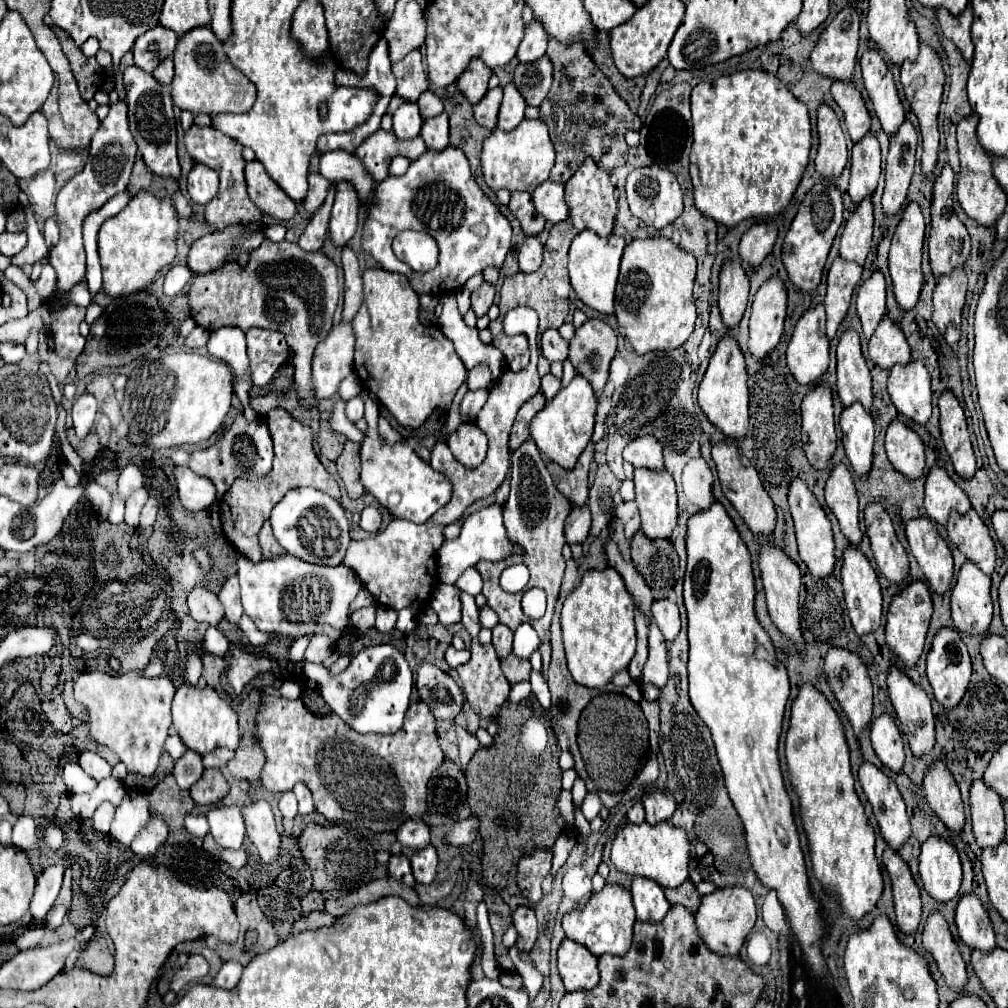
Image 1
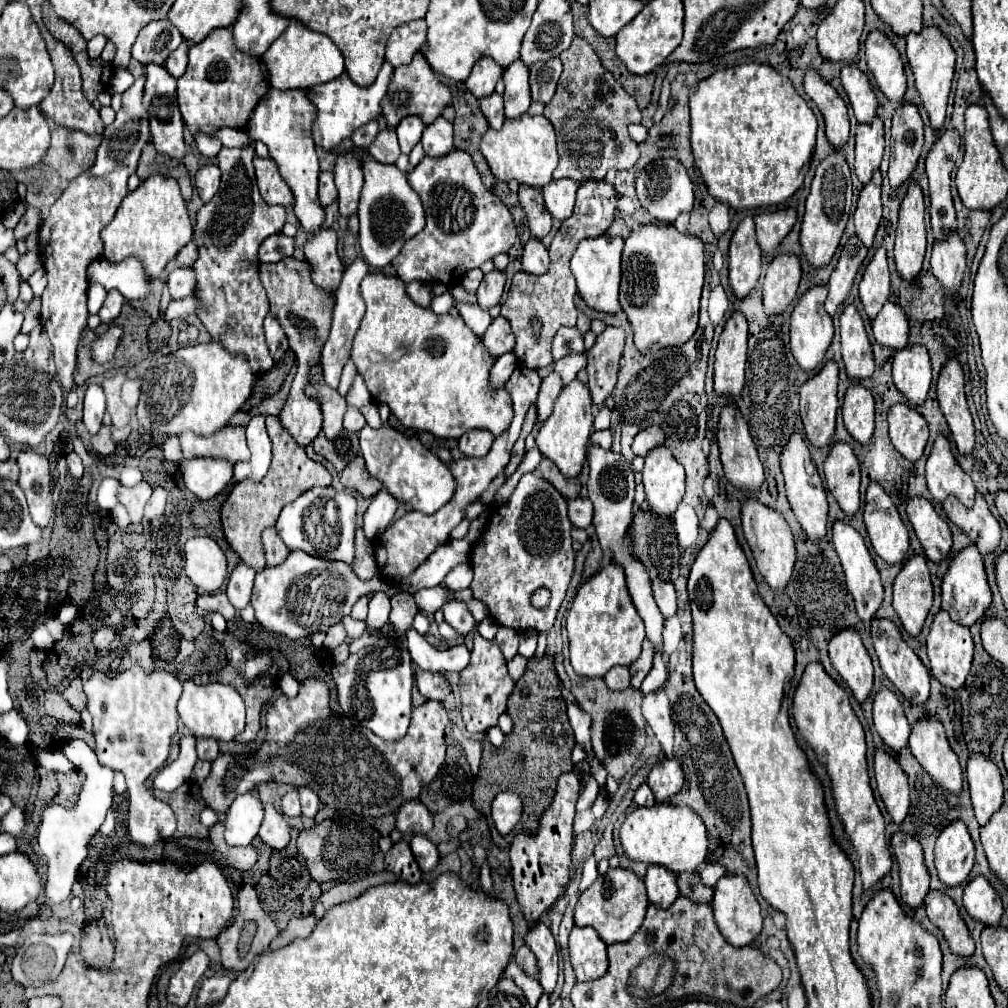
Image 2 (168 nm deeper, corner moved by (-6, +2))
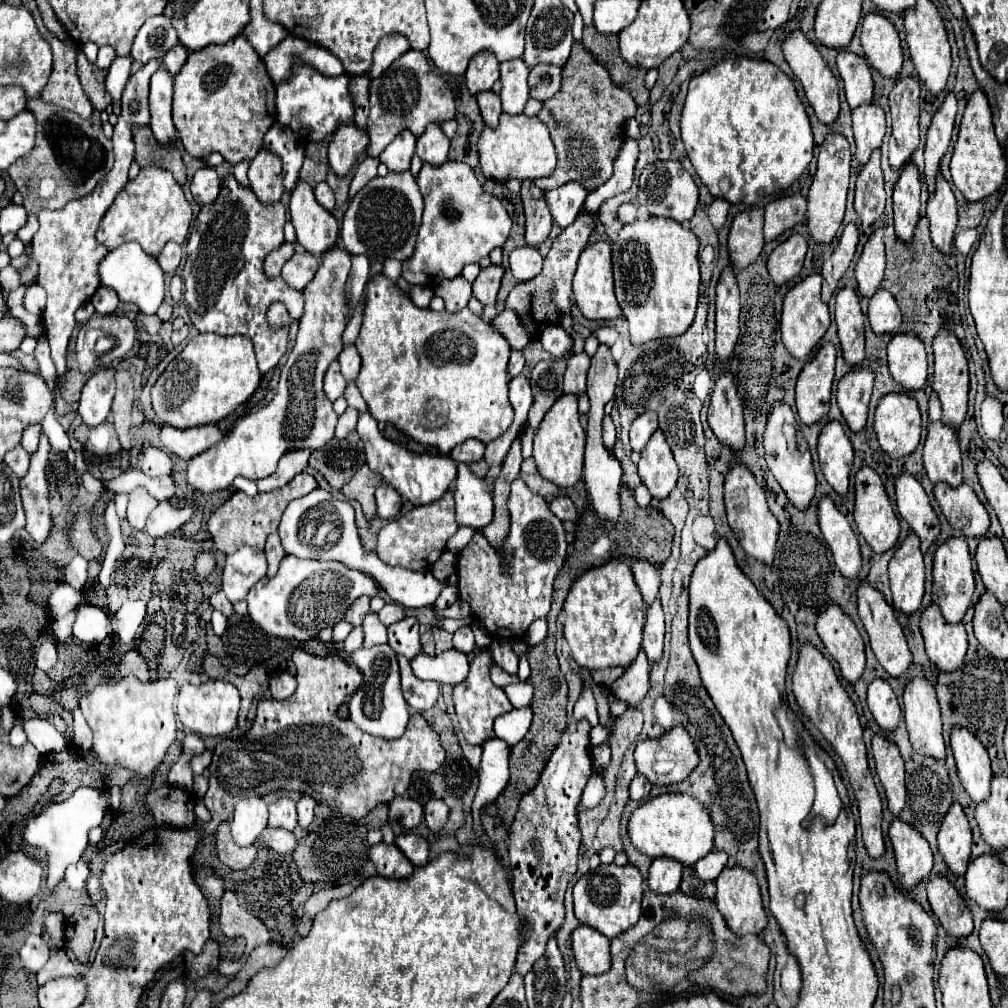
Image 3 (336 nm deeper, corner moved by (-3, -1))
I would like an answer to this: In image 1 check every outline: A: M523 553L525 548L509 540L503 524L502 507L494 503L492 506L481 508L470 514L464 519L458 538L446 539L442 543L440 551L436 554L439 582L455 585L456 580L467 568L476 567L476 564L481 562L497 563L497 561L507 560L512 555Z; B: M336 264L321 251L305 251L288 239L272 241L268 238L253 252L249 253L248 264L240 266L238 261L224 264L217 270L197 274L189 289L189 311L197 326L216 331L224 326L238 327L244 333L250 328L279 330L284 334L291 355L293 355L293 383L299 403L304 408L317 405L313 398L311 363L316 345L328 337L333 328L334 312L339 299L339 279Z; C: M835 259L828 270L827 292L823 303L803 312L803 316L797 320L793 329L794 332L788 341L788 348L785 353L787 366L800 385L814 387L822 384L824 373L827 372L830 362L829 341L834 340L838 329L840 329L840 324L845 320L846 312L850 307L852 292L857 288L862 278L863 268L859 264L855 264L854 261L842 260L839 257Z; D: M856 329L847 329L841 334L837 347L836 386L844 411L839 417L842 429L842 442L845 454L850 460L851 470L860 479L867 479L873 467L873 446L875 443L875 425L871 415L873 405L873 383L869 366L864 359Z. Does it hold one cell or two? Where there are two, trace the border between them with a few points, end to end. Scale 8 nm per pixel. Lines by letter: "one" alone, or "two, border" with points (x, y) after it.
A: one
B: one
C: two, border (823, 303), (826, 322), (828, 341)
D: two, border (844, 408), (854, 402), (858, 402), (870, 413)

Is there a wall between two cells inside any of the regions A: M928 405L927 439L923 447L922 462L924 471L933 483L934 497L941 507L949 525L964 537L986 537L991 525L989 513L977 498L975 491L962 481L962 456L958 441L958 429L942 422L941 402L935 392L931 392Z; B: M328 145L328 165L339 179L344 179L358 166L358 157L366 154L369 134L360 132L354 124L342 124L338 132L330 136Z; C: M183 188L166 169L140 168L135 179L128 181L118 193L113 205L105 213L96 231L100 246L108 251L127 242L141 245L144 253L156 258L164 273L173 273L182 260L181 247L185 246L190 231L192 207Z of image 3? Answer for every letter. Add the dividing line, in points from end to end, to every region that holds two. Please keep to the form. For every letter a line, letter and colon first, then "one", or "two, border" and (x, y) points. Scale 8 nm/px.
A: two, border (963, 483), (957, 487), (952, 487), (946, 483), (937, 483), (933, 486)
B: one
C: two, border (181, 246), (169, 240), (162, 247), (156, 258)

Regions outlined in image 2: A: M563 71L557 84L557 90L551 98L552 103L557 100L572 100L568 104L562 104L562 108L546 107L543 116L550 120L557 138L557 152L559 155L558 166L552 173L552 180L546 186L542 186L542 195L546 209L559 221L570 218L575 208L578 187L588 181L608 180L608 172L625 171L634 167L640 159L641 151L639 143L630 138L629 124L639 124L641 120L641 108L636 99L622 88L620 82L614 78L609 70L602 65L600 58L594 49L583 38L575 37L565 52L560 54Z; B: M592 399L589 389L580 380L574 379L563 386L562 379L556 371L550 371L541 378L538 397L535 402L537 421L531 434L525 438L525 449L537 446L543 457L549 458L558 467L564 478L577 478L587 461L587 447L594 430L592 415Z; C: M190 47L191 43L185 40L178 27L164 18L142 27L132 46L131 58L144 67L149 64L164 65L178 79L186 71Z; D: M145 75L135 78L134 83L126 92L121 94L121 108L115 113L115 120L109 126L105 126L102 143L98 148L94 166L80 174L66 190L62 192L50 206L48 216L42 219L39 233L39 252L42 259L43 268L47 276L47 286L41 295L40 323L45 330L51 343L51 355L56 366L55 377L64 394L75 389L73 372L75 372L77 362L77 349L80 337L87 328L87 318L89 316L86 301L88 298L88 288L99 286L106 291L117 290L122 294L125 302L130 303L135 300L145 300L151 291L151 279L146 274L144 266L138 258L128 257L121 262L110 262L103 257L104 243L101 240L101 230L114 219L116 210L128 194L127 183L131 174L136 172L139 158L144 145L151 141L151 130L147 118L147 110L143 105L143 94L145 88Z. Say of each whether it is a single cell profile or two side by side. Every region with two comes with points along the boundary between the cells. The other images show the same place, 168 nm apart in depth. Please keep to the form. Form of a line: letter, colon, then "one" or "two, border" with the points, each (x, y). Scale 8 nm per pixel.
A: two, border (552, 179), (571, 178), (580, 184)
B: two, border (563, 386), (553, 402), (552, 411), (535, 435), (535, 444)
C: two, border (184, 38), (177, 48), (165, 59), (163, 64)
D: two, border (102, 257), (99, 256), (86, 270), (87, 280), (90, 285)

